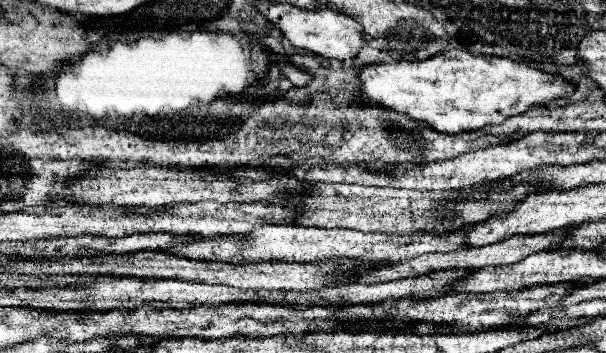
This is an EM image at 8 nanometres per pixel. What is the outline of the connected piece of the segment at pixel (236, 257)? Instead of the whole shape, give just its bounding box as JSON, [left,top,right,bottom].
[167,224,463,264]

